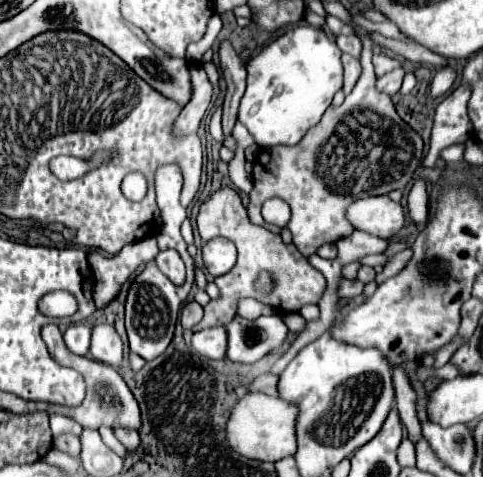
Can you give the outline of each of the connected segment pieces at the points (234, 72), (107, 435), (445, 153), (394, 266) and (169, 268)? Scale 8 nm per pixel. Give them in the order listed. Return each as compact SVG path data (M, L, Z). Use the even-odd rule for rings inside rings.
M222 42L220 60L222 60L224 78L228 82L228 92L226 92L226 100L224 100L224 114L222 114L224 136L228 136L236 124L240 98L246 90L246 66L240 60L240 56L234 52L230 42Z
M102 426L102 428L100 428L100 436L102 436L104 444L106 444L106 446L110 446L118 456L122 456L122 458L126 456L126 448L118 442L118 438L114 436L114 430L110 430L108 426Z
M454 144L442 150L440 156L447 162L463 162L464 149L463 144Z
M406 248L406 250L402 250L402 252L394 254L392 258L388 258L388 262L386 262L384 270L376 276L378 284L382 284L384 280L388 280L388 278L396 276L396 274L406 266L406 262L408 262L408 258L410 258L410 256L412 256L412 250L410 250L410 248Z
M165 250L158 253L155 258L157 266L160 266L160 270L164 270L164 274L176 284L180 286L186 278L186 270L184 270L184 262L180 258L179 253L176 250Z

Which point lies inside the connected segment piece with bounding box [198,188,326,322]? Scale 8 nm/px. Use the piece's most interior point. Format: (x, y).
(294, 282)

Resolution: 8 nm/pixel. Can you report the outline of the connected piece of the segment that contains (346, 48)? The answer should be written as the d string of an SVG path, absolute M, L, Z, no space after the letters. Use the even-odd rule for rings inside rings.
M340 34L338 38L336 38L336 44L338 44L338 48L342 50L342 52L348 52L348 54L352 54L352 56L360 56L360 50L362 50L362 44L360 44L360 38L358 36L354 36L354 34L350 34L350 36L344 36L344 34Z

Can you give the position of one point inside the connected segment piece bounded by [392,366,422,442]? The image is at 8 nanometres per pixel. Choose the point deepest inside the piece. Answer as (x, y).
(405, 394)

